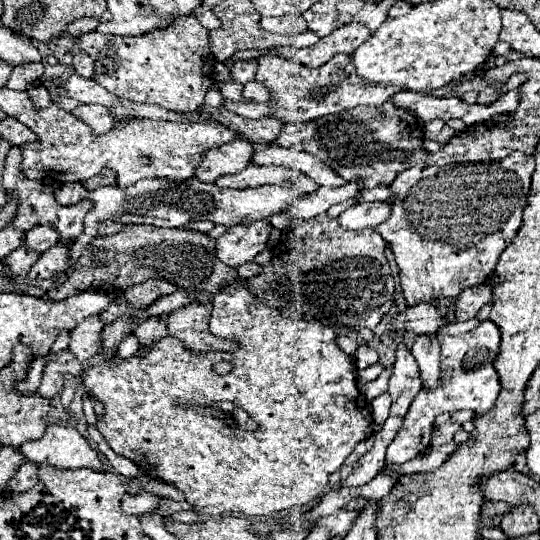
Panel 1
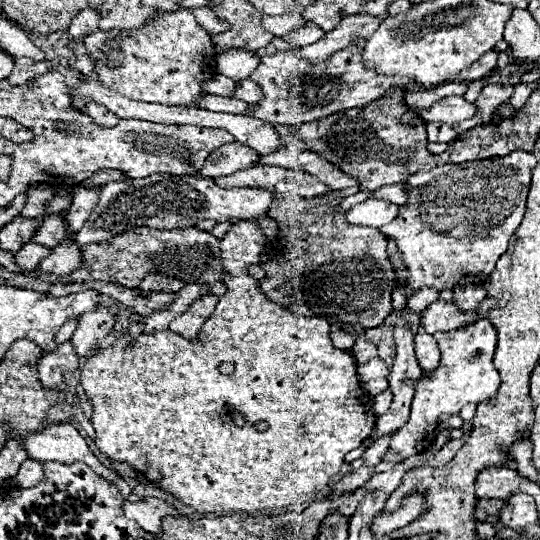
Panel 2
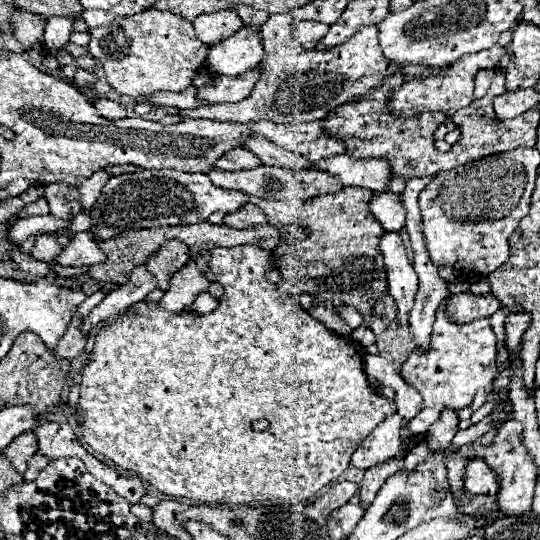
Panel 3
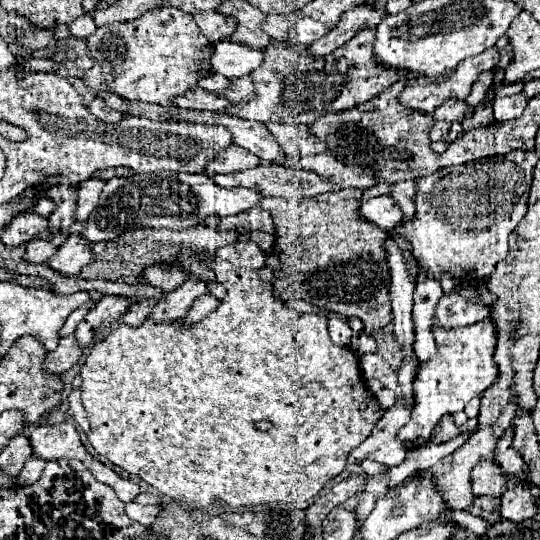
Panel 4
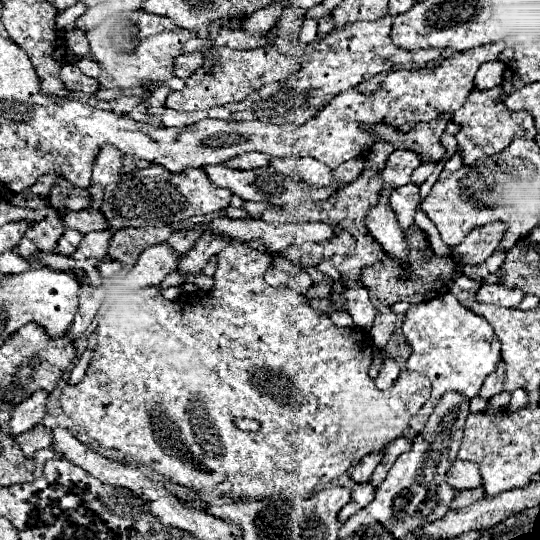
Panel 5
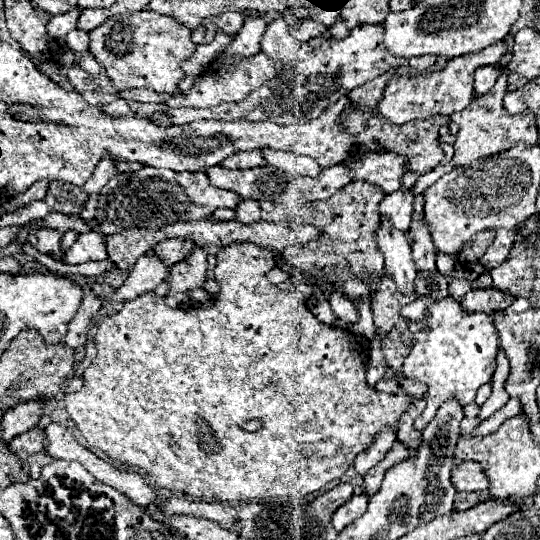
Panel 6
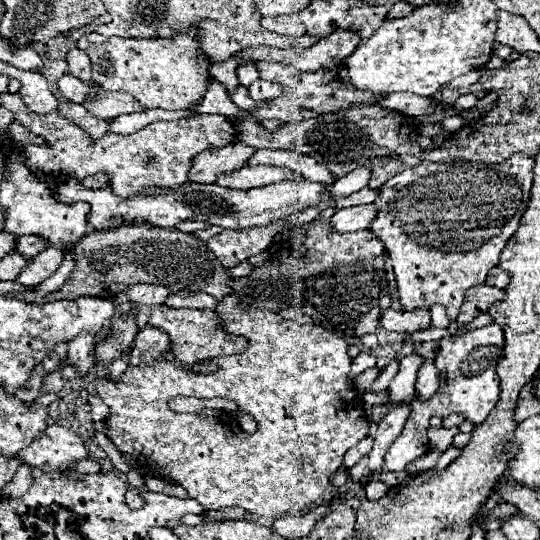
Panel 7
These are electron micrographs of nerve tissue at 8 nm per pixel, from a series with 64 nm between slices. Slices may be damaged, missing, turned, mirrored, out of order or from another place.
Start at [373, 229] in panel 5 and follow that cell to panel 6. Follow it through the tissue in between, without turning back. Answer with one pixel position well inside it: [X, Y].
[393, 243]

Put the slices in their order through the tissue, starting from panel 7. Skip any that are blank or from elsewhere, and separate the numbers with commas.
7, 1, 2, 4, 3, 6, 5

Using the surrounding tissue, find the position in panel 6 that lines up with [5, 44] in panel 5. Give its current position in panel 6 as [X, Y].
[5, 44]

